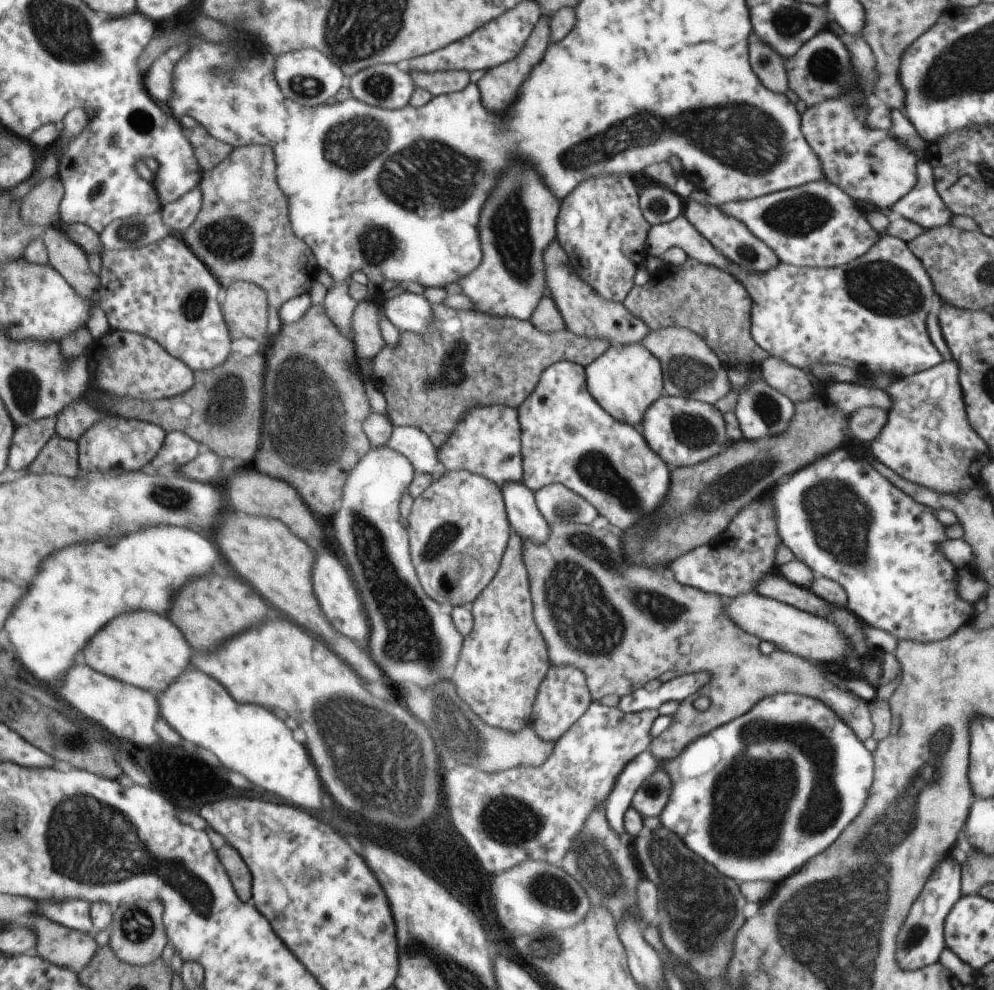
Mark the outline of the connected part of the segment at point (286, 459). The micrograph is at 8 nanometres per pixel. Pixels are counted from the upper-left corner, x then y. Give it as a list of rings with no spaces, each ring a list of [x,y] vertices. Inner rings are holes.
[[[313,303],[300,321],[281,326],[267,354],[269,370],[265,378],[264,441],[252,464],[259,472],[296,487],[306,505],[321,516],[336,513],[335,504],[342,502],[344,486],[353,474],[353,460],[357,462],[370,448],[367,435],[361,430],[361,422],[365,422],[370,412],[368,397],[367,392],[363,394],[352,344],[353,341],[330,317],[324,303]]]

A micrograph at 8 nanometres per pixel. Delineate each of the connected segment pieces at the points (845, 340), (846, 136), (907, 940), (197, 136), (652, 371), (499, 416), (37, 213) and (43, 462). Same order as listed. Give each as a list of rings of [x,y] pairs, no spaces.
[[[677,216],[675,220],[669,221],[662,225],[653,225],[648,234],[648,247],[649,254],[654,257],[661,258],[662,254],[667,250],[677,247],[680,248],[689,259],[700,262],[702,265],[707,265],[720,271],[726,272],[731,275],[737,282],[744,286],[748,295],[751,298],[751,333],[753,339],[768,353],[768,356],[775,356],[776,359],[784,360],[791,366],[801,369],[802,371],[809,371],[811,366],[817,365],[817,362],[821,364],[832,364],[839,366],[847,366],[847,368],[853,368],[857,372],[871,372],[871,374],[877,374],[877,372],[883,372],[883,374],[893,374],[893,376],[911,376],[913,373],[924,371],[925,369],[931,369],[935,365],[939,365],[943,358],[939,355],[933,344],[929,342],[929,336],[927,336],[927,330],[925,330],[925,318],[931,310],[931,306],[935,304],[935,292],[934,288],[931,288],[931,279],[928,277],[924,266],[921,264],[920,259],[908,250],[907,242],[902,241],[900,238],[892,237],[891,235],[881,236],[881,238],[869,248],[868,252],[862,254],[860,257],[849,261],[848,263],[839,265],[838,267],[806,267],[806,266],[793,266],[786,265],[778,260],[776,263],[771,263],[768,269],[764,270],[764,273],[752,271],[757,270],[750,263],[747,267],[742,267],[733,261],[727,260],[717,249],[708,241],[703,238],[699,232],[697,232],[682,216]]]
[[[833,18],[829,19],[827,30],[841,38],[848,50],[858,93],[856,97],[839,95],[808,106],[801,114],[801,130],[805,130],[805,138],[809,138],[808,145],[817,150],[817,158],[821,158],[820,166],[825,166],[824,178],[828,183],[840,187],[854,201],[871,204],[875,211],[889,212],[890,207],[915,188],[916,168],[920,160],[911,147],[900,145],[887,131],[870,129],[866,125],[876,82],[876,60],[863,34],[845,36]]]
[[[953,857],[942,858],[932,870],[923,892],[912,902],[907,917],[896,934],[897,966],[901,970],[917,970],[937,962],[939,953],[944,946],[943,919],[951,905],[961,896],[960,894],[960,864]]]
[[[199,124],[192,129],[189,139],[203,171],[210,171],[219,166],[235,149],[230,144],[215,138],[203,125]]]
[[[643,345],[609,346],[603,354],[584,366],[584,378],[589,378],[589,394],[613,414],[619,422],[641,426],[646,410],[653,401],[661,398],[664,375],[660,361]]]
[[[477,405],[471,407],[461,417],[456,425],[448,432],[448,437],[436,448],[436,457],[445,467],[446,471],[467,471],[479,476],[484,476],[494,482],[499,490],[508,483],[519,483],[522,480],[522,460],[520,455],[520,428],[518,416],[513,407],[505,405]]]
[[[59,174],[37,183],[22,200],[22,217],[31,224],[57,226],[65,193],[66,188]]]
[[[55,435],[29,468],[31,473],[55,473],[68,477],[79,475],[77,441]]]

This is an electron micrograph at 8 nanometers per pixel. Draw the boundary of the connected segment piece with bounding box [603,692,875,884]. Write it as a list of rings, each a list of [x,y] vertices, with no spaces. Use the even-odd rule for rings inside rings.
[[[775,693],[757,701],[745,714],[693,739],[675,758],[663,761],[648,750],[639,753],[624,766],[604,800],[607,822],[624,841],[628,841],[623,828],[624,812],[630,807],[636,788],[643,784],[644,778],[655,769],[663,769],[672,780],[672,792],[659,816],[662,826],[676,834],[690,851],[737,884],[758,880],[778,884],[815,854],[823,852],[865,804],[875,760],[871,760],[871,754],[847,726],[832,708],[819,700],[798,693]],[[803,736],[813,736],[817,746],[813,746],[811,738],[807,740],[809,748],[803,746]]]

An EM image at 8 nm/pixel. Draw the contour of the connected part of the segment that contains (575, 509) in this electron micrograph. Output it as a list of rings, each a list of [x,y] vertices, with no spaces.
[[[553,483],[536,490],[534,501],[548,525],[561,521],[589,525],[598,515],[594,506],[561,483]]]

